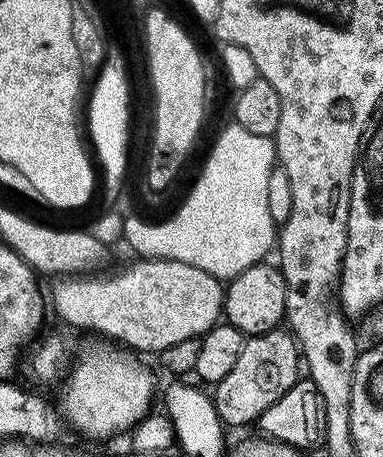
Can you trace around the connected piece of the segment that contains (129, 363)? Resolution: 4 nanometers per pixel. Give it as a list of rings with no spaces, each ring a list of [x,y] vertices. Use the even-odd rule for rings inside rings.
[[[91,345],[84,351],[81,362],[76,367],[74,364],[71,385],[60,395],[59,407],[57,405],[58,416],[87,437],[126,434],[152,408],[151,396],[155,393],[155,381],[150,371],[138,361],[140,358],[134,352],[107,345]],[[91,401],[95,401],[95,417],[91,417]]]

